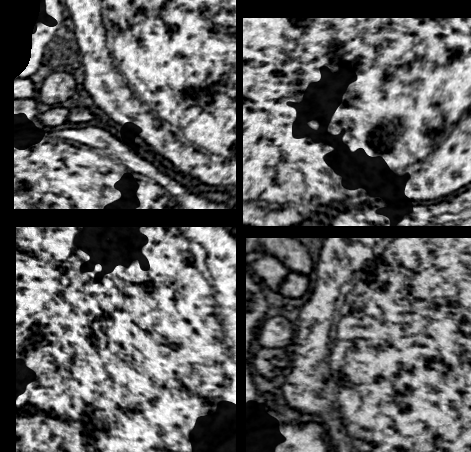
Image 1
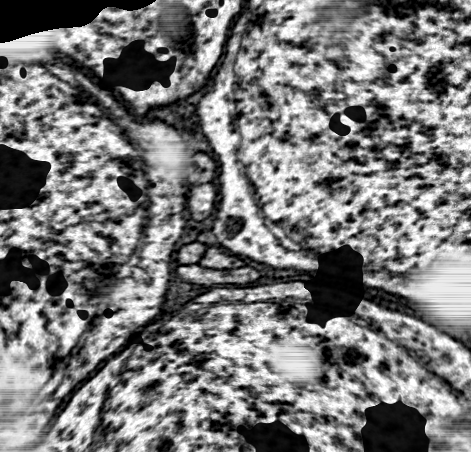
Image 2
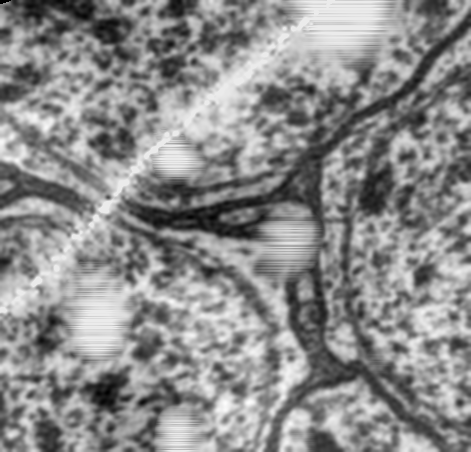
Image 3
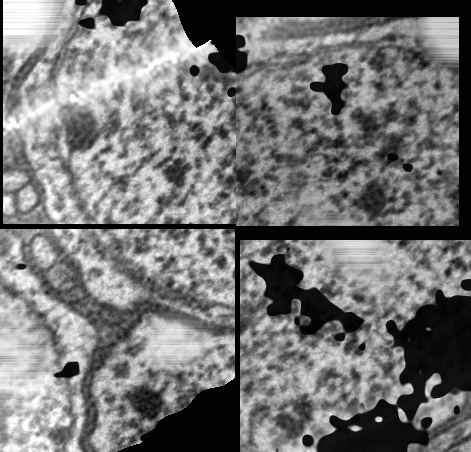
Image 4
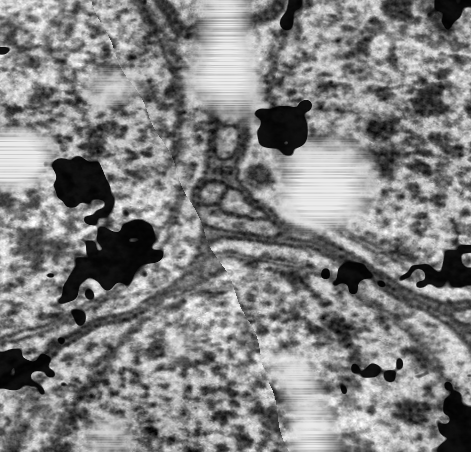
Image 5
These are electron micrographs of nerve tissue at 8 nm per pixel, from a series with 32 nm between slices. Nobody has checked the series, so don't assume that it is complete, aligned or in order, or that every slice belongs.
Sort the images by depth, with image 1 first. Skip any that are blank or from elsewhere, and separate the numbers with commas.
1, 2, 3, 4, 5

